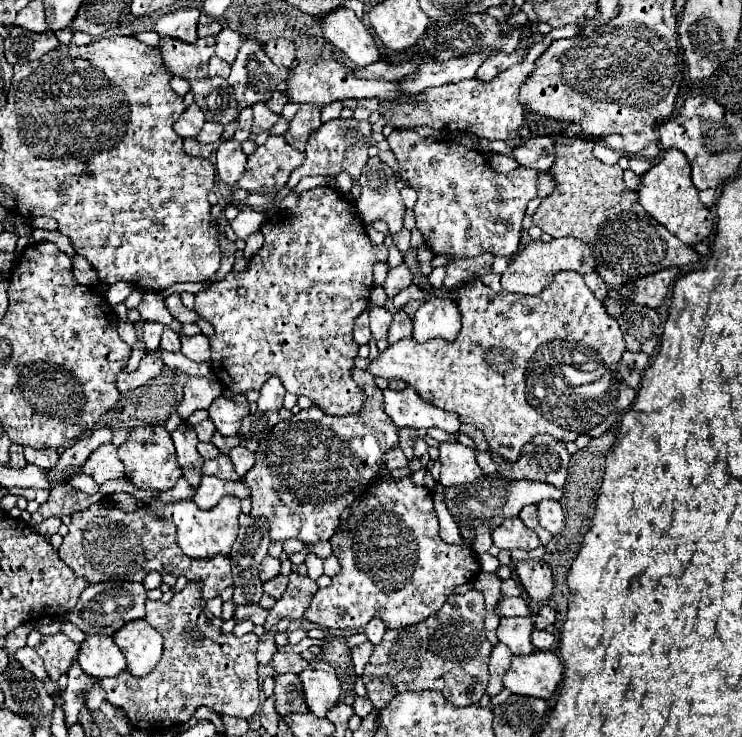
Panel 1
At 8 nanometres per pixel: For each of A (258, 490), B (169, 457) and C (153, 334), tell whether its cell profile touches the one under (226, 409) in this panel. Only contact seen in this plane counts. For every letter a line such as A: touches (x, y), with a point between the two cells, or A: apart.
A: apart
B: apart
C: apart

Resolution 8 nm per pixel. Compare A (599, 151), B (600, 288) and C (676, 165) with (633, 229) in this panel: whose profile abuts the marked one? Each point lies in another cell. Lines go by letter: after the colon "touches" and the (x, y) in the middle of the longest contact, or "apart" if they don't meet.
A: touches (600, 160)
B: touches (602, 279)
C: touches (658, 221)

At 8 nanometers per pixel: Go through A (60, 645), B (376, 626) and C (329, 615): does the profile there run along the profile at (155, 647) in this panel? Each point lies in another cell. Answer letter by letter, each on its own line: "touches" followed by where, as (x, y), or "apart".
A: apart
B: apart
C: apart

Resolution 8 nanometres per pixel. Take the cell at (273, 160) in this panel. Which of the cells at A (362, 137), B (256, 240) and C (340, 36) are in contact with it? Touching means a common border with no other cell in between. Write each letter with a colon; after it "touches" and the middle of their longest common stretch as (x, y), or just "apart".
A: touches (293, 170)
B: apart
C: apart

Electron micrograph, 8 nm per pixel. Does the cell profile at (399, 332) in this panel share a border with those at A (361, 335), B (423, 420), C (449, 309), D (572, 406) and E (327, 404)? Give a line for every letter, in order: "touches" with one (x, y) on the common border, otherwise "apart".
A: apart
B: apart
C: touches (412, 328)
D: touches (399, 342)
E: apart

